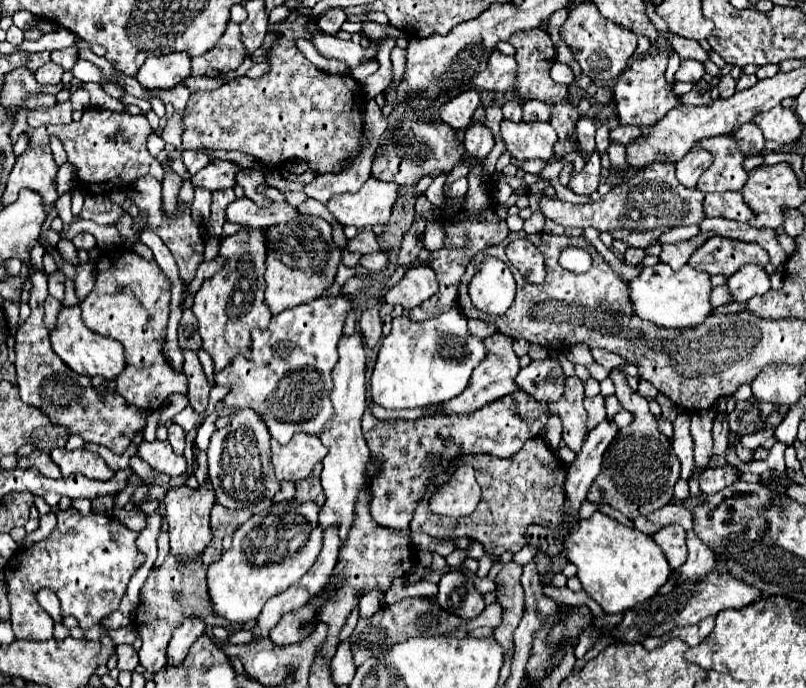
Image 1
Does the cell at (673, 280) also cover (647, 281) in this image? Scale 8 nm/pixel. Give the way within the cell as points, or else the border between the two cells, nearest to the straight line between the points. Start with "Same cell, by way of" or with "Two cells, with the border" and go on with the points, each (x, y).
Same cell, by way of (658, 295)

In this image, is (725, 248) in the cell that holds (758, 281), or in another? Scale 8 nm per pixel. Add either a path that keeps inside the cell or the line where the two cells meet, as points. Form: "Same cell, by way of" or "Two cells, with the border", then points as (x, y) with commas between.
Two cells, with the border (728, 278), (734, 275), (734, 273), (737, 273), (738, 269), (741, 269), (744, 265), (752, 264), (759, 265), (759, 268), (767, 268)

